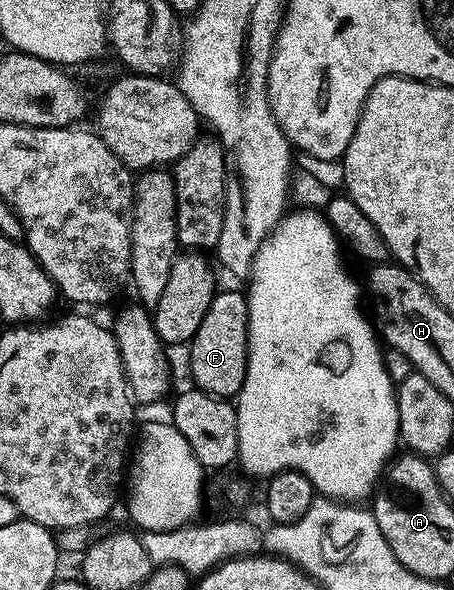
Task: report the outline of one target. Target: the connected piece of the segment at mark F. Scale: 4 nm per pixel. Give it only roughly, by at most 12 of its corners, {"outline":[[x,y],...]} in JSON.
{"outline":[[219,290],[188,344],[199,391],[237,396],[247,296]]}

